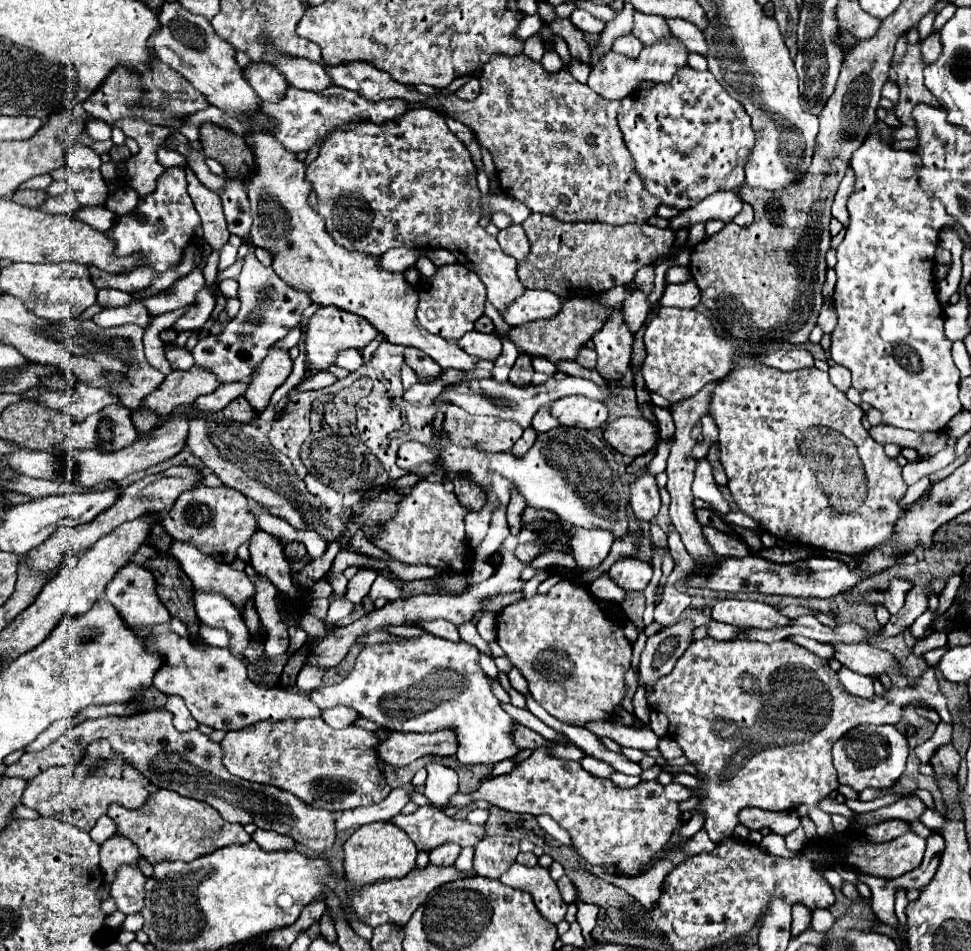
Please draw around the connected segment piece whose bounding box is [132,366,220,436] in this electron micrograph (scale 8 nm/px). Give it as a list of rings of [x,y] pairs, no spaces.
[[[192,366],[186,372],[180,372],[180,370],[170,372],[166,376],[166,380],[162,382],[160,390],[152,392],[148,396],[148,402],[144,402],[144,406],[148,406],[152,410],[152,416],[148,416],[148,414],[132,416],[140,436],[148,434],[154,426],[158,426],[160,414],[168,414],[168,410],[172,410],[172,406],[194,402],[198,396],[210,394],[218,386],[220,386],[218,378],[202,366]]]

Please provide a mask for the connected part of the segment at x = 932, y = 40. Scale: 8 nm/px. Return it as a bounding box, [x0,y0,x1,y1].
[920,34,940,64]

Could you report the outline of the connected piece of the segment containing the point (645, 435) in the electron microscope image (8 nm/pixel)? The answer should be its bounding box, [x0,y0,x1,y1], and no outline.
[604,418,658,456]

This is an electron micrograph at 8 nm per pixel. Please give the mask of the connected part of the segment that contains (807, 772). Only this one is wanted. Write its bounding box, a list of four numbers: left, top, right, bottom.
[648,638,952,844]

